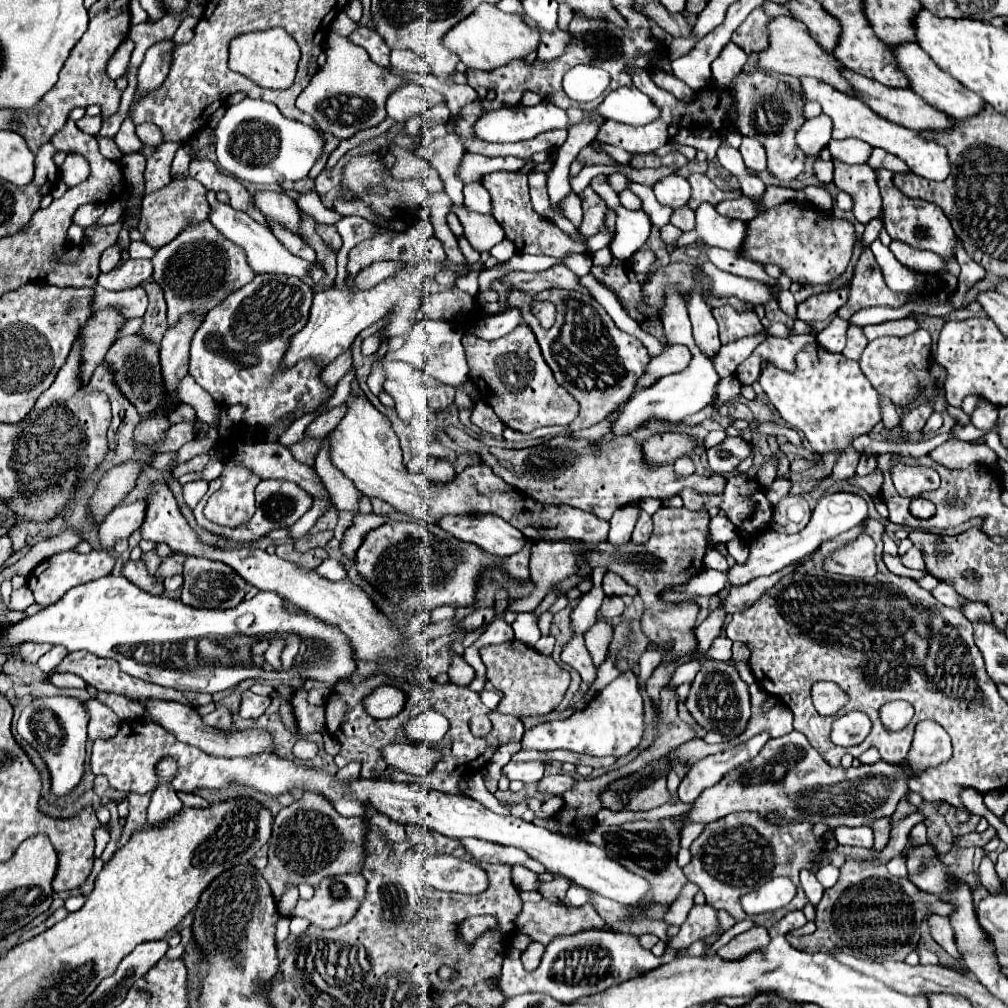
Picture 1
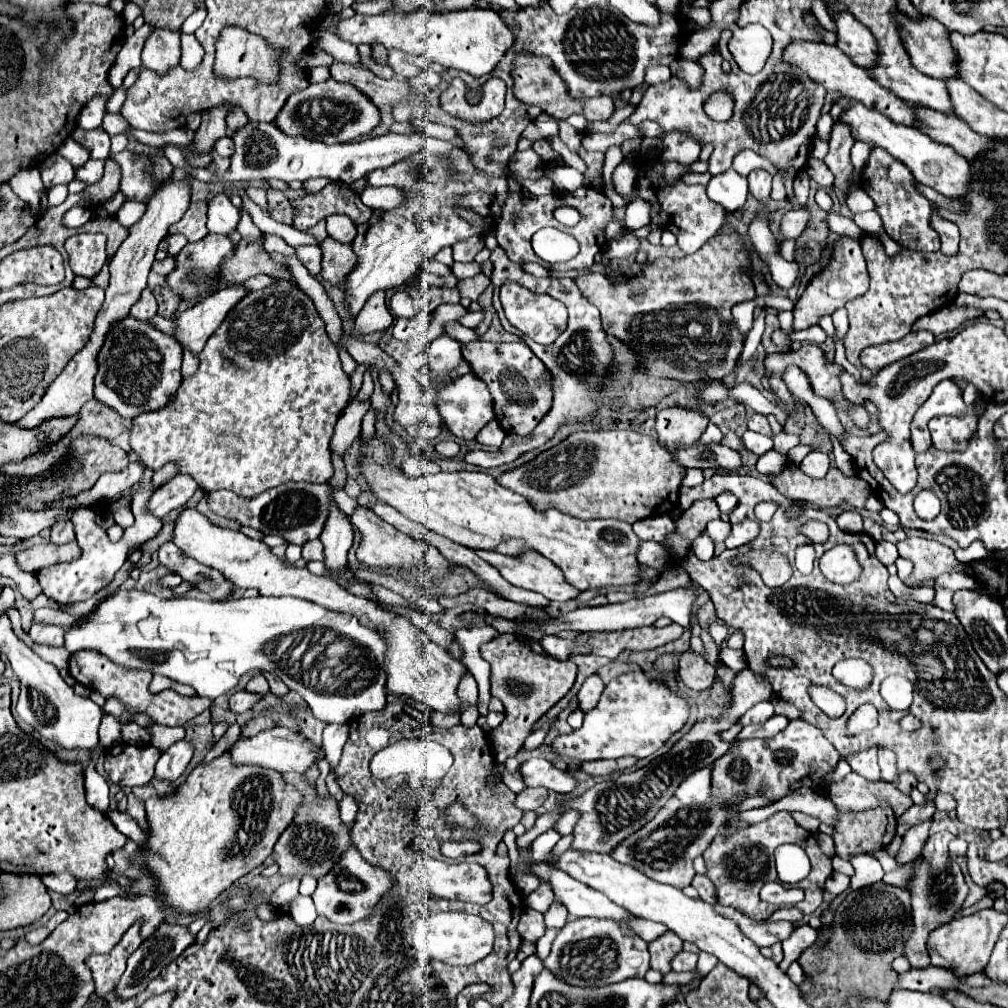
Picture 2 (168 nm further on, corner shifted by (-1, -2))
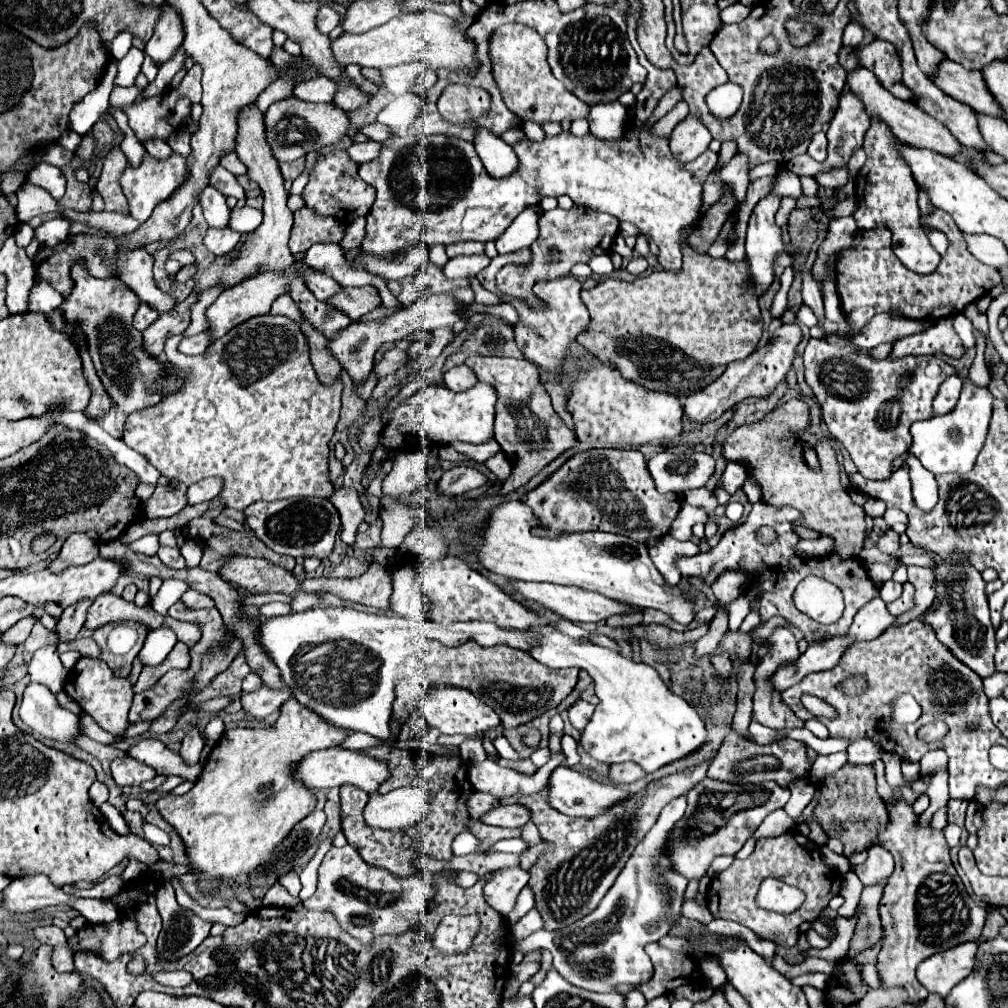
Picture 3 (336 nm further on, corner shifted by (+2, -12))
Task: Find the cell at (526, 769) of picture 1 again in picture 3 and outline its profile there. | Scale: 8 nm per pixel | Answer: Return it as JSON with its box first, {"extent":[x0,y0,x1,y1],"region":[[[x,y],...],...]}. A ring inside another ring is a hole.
{"extent":[550,765,632,817],"region":[[[560,765],[552,775],[550,775],[550,805],[554,809],[558,809],[564,815],[570,817],[596,817],[602,815],[604,811],[608,811],[608,807],[614,807],[614,803],[620,803],[624,799],[628,799],[632,793],[618,789],[616,785],[610,783],[600,783],[594,781],[592,777],[570,769],[566,765]]]}

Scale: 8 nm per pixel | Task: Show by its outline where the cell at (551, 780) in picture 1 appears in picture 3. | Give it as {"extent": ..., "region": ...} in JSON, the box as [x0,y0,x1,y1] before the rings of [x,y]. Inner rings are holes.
{"extent":[480,805,530,827],"region":[[[498,805],[496,809],[484,813],[480,817],[480,823],[494,825],[494,827],[520,827],[528,819],[530,819],[530,811],[524,809],[522,805],[508,805],[508,807]]]}

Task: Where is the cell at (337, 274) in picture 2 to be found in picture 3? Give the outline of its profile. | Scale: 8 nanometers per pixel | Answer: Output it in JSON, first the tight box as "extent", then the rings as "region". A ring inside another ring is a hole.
{"extent":[326,287,382,321],"region":[[[344,287],[338,295],[328,299],[326,303],[330,303],[332,307],[344,311],[350,319],[358,321],[362,315],[366,315],[366,313],[374,311],[376,307],[380,307],[382,299],[378,295],[378,289],[374,289],[374,287],[360,287],[360,289]]]}

